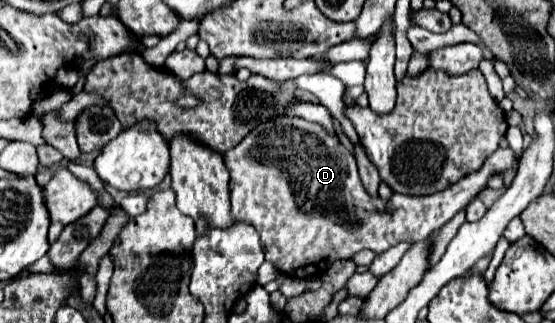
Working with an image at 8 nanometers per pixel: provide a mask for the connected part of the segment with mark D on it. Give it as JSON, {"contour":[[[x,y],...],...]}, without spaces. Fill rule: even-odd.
{"contour":[[[276,116],[270,122],[256,126],[236,148],[224,154],[224,164],[230,172],[232,216],[252,224],[258,230],[266,260],[272,262],[278,272],[298,278],[320,276],[332,262],[352,258],[352,254],[360,250],[382,254],[398,242],[418,242],[430,238],[462,206],[466,206],[486,188],[486,182],[492,174],[506,172],[516,162],[516,154],[510,148],[498,148],[484,162],[480,172],[472,172],[472,176],[466,176],[460,180],[460,184],[452,184],[452,188],[446,188],[444,192],[436,192],[432,196],[404,196],[394,192],[390,200],[382,200],[380,196],[374,198],[364,190],[352,152],[344,148],[334,134],[326,132],[324,126],[316,122]]]}

